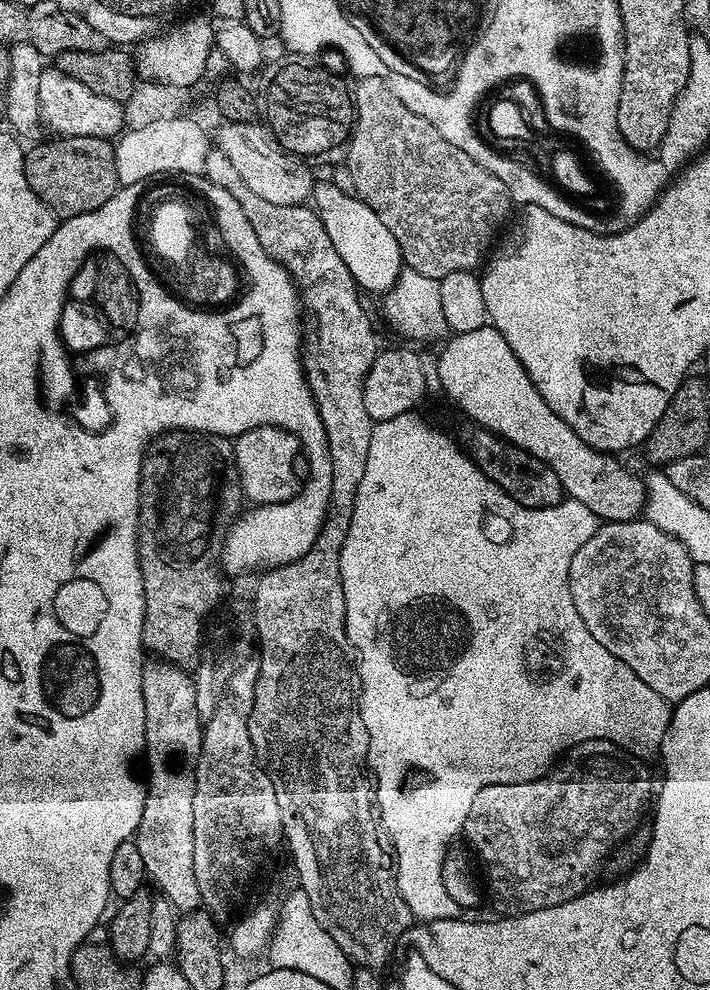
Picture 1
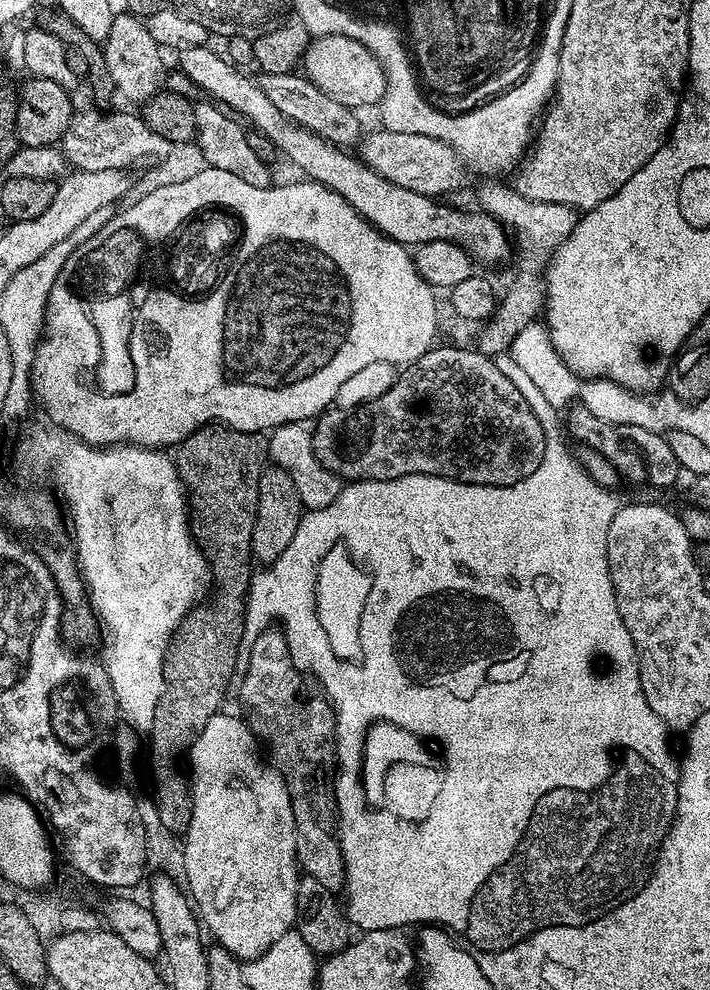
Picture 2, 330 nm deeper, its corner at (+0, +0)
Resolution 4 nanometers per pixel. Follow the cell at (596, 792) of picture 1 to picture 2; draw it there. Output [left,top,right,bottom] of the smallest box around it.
[466,754,676,954]

